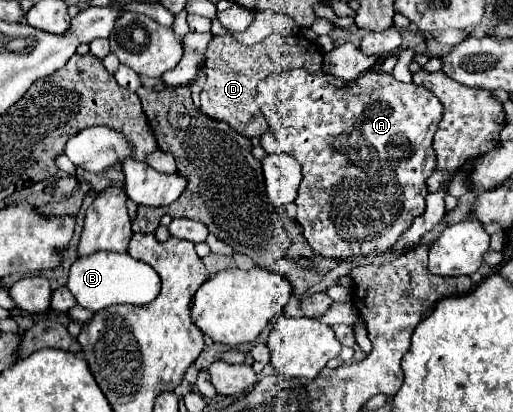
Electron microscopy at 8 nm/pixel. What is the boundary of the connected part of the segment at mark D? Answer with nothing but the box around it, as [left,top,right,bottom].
[201,34,329,138]

